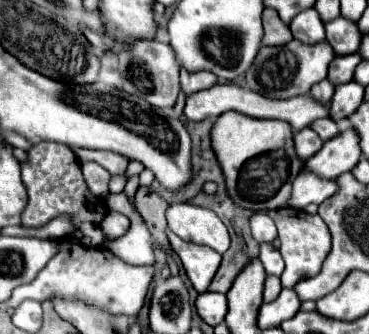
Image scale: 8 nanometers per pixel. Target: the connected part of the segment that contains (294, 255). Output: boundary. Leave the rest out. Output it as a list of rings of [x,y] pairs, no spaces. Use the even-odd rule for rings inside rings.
[[[279,208],[279,210],[271,212],[271,218],[279,230],[281,254],[285,260],[285,272],[281,274],[283,288],[293,288],[299,280],[309,278],[309,276],[317,276],[323,260],[327,258],[327,254],[331,250],[329,228],[321,220],[321,216],[319,214],[311,216],[303,210],[295,210],[295,208]]]

